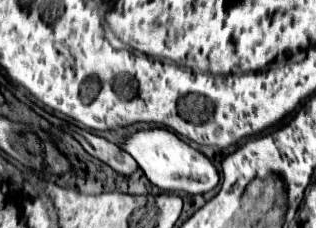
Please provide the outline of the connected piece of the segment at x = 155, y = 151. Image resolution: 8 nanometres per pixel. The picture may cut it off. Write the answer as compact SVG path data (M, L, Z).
M163 127L139 129L123 139L121 149L127 151L137 161L137 165L143 169L143 173L153 185L157 185L167 193L201 195L215 189L219 183L219 175L213 163L169 129L163 129Z

